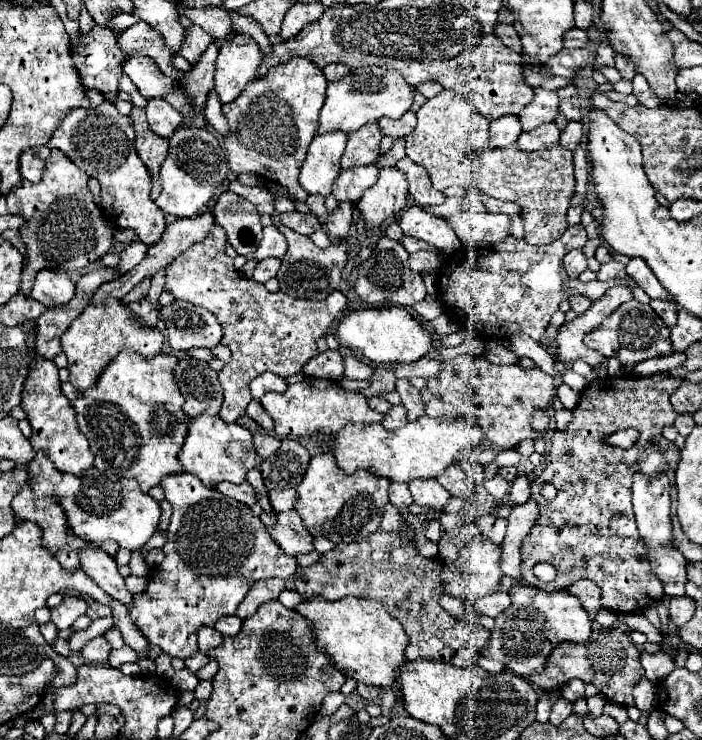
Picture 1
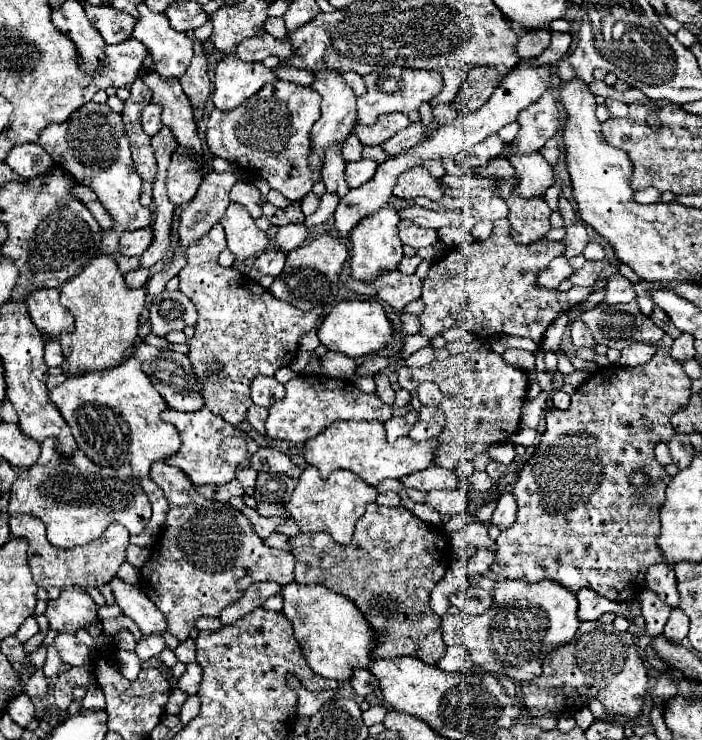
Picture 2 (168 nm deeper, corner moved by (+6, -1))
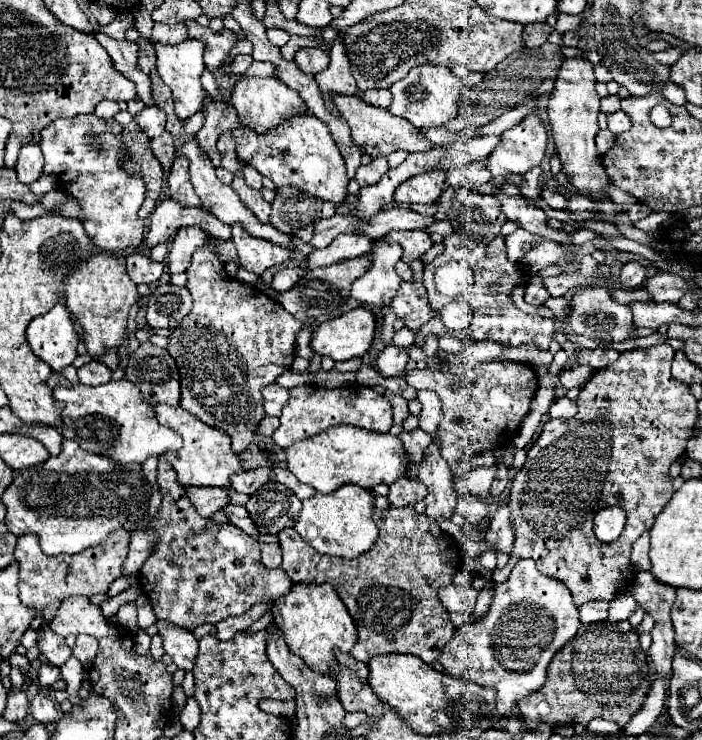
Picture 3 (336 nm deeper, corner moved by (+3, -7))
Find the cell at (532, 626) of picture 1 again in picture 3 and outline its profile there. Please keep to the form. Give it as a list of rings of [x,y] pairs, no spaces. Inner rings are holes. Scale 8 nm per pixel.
[[[522,559],[516,563],[506,583],[496,583],[494,599],[488,613],[478,621],[470,621],[462,629],[456,629],[454,637],[444,645],[438,661],[442,663],[446,673],[452,677],[466,677],[482,687],[496,689],[494,719],[500,721],[508,717],[524,697],[528,697],[530,693],[536,693],[544,685],[546,669],[552,657],[576,635],[580,625],[582,623],[578,619],[578,607],[574,605],[566,585],[562,585],[562,581],[554,577],[542,575],[536,569],[534,561]]]

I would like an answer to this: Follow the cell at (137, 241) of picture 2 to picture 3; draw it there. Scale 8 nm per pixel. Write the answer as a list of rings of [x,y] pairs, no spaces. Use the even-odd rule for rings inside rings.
[[[172,197],[164,199],[154,215],[150,217],[150,231],[146,235],[146,245],[154,247],[156,243],[168,241],[170,235],[174,235],[180,227],[196,225],[202,227],[206,233],[210,233],[214,239],[230,239],[232,229],[230,225],[218,221],[212,213],[202,211],[200,208],[184,207]]]

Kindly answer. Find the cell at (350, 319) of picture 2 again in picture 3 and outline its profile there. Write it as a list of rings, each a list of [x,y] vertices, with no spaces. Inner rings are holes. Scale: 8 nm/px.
[[[358,307],[342,317],[324,321],[312,335],[310,347],[318,355],[332,357],[334,361],[348,361],[362,357],[374,339],[376,321],[370,309]]]

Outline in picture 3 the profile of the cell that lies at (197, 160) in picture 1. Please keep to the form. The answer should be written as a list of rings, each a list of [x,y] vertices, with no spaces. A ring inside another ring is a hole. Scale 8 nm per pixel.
[[[176,155],[172,167],[170,167],[170,175],[168,175],[168,191],[170,197],[174,197],[176,201],[180,201],[182,205],[188,207],[198,207],[198,195],[194,193],[194,187],[190,183],[190,173],[188,173],[190,161],[184,155]]]

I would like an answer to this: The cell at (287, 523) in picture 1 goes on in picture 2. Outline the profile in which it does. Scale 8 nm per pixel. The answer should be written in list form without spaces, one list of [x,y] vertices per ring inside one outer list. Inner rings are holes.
[[[245,507],[243,509],[243,515],[253,523],[253,529],[255,529],[255,533],[261,537],[261,539],[267,539],[269,535],[273,535],[275,531],[277,531],[277,527],[285,521],[285,519],[289,519],[289,517],[261,517],[257,511],[253,511],[251,507]]]

